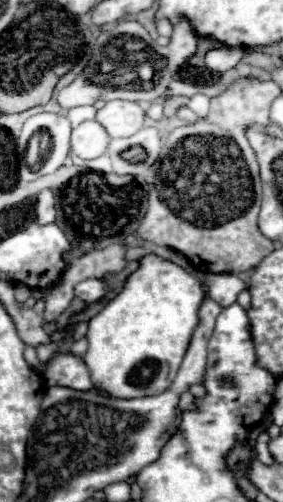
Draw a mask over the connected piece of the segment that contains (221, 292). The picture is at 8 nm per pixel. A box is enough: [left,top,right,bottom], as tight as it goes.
[206,274,246,308]

